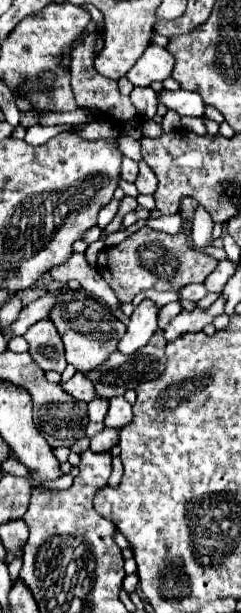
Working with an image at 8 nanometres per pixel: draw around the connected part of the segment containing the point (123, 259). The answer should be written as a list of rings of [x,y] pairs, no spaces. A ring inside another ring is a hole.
[[[149,226],[139,228],[137,232],[129,234],[121,244],[107,248],[99,254],[97,270],[109,282],[111,290],[117,294],[119,302],[131,302],[135,294],[143,290],[173,290],[177,292],[181,286],[191,282],[203,282],[207,274],[217,268],[217,260],[205,252],[199,252],[189,246],[185,228],[179,234],[171,236],[165,232],[151,230]]]

